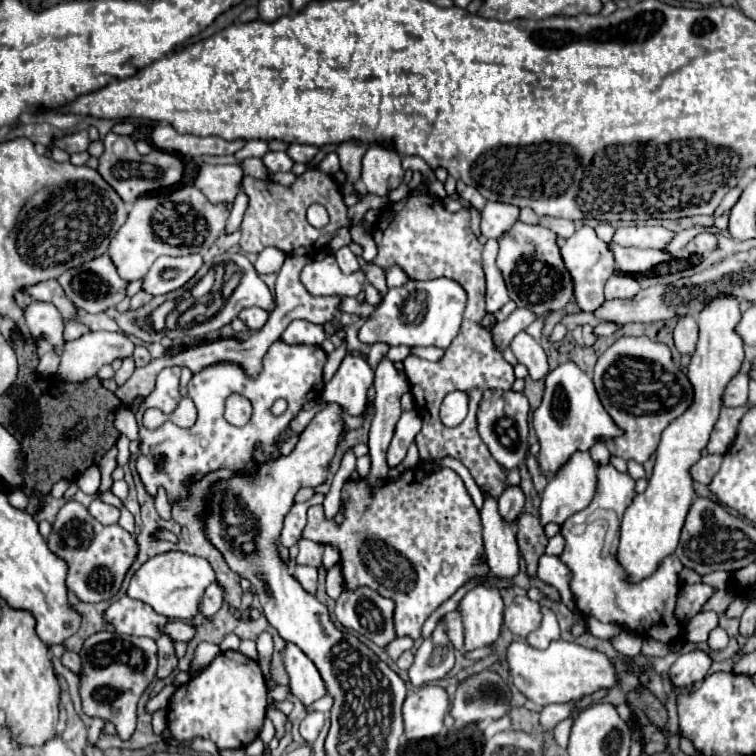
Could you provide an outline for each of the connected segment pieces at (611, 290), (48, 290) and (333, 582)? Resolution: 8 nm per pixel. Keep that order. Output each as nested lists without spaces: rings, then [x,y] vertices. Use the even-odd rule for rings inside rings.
[[[612,275],[604,283],[604,297],[616,299],[616,297],[632,297],[640,291],[640,277],[630,275]]]
[[[54,279],[42,281],[42,283],[34,285],[34,287],[28,287],[26,291],[28,291],[34,299],[38,299],[38,301],[48,301],[48,303],[56,305],[64,319],[76,319],[74,303],[66,297],[66,293],[64,293],[64,289],[58,285],[58,281],[54,281]]]
[[[336,565],[334,569],[330,569],[328,575],[326,575],[326,593],[328,593],[328,597],[334,599],[334,601],[336,601],[336,597],[340,597],[340,593],[342,593],[342,571],[340,571],[338,565]]]

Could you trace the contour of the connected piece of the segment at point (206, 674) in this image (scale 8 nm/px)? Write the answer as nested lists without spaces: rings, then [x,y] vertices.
[[[224,651],[180,687],[184,697],[172,695],[168,705],[168,729],[178,741],[204,737],[220,749],[242,749],[252,743],[266,717],[266,681],[256,661],[240,651]]]

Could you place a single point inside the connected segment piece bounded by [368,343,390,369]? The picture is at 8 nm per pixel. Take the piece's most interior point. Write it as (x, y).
(378, 351)

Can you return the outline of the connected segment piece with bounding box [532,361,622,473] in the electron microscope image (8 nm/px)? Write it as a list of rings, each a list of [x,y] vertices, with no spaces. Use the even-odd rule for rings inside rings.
[[[568,361],[558,365],[546,375],[544,383],[546,387],[542,403],[532,413],[532,427],[540,443],[538,461],[544,473],[556,473],[572,457],[574,451],[588,451],[598,441],[598,437],[612,439],[622,435],[622,431],[614,425],[612,417],[602,407],[592,377],[586,375],[576,363]]]

